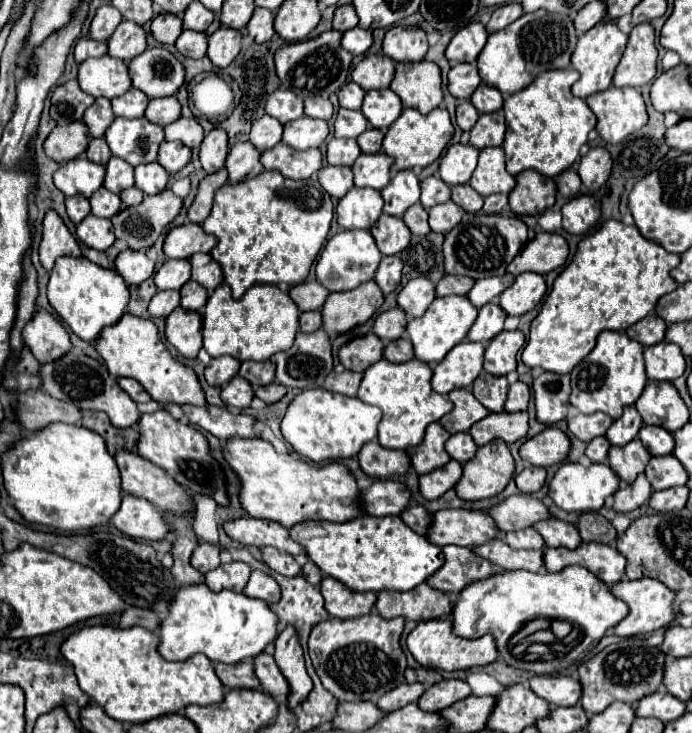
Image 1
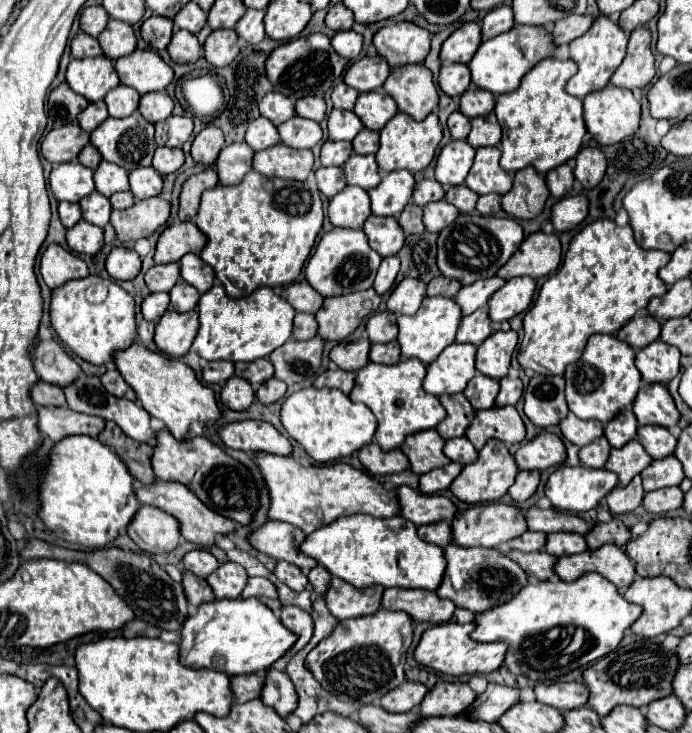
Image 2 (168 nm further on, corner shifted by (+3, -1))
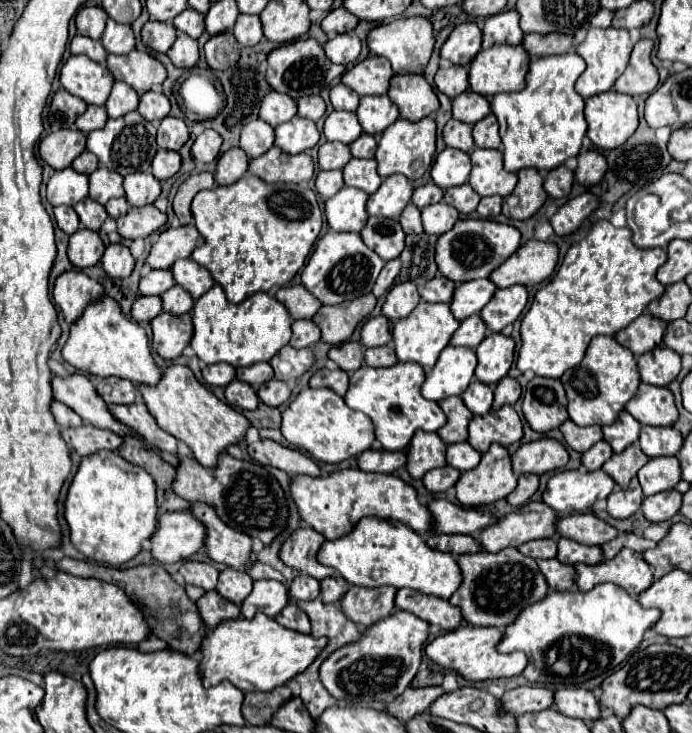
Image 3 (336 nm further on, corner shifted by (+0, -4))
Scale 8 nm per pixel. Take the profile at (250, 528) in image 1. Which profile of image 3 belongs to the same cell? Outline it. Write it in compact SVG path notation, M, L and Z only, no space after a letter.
M302 527L302 529L294 531L292 537L282 545L280 559L288 567L292 567L300 573L306 573L318 581L332 577L336 571L332 567L320 565L316 559L316 553L324 541L326 541L326 537L320 535L318 531L312 531L312 527L308 527L308 529Z

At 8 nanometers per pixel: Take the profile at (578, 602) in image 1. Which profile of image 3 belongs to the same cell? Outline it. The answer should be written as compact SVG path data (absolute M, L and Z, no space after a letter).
M602 583L600 587L594 587L588 593L550 591L542 601L526 607L518 615L518 619L504 629L504 639L500 641L498 651L500 653L524 651L530 663L522 675L532 683L544 683L548 679L554 679L552 675L546 673L544 639L552 639L556 643L562 637L580 635L582 639L588 639L590 645L594 645L590 647L588 657L588 679L594 679L616 669L632 651L636 651L644 639L646 629L650 629L658 619L660 611L644 609L638 603L638 599L634 599L614 583Z

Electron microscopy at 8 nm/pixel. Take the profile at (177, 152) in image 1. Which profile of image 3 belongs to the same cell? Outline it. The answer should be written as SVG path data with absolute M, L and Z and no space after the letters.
M158 149L156 157L152 159L152 175L160 181L170 179L180 169L180 155L176 151Z

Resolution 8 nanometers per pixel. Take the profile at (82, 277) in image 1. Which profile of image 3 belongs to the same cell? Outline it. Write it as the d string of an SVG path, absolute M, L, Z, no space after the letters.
M104 297L100 303L90 305L80 317L80 323L74 323L70 327L70 337L62 349L62 357L72 367L94 377L114 375L128 379L134 385L156 385L162 377L162 369L152 359L144 327L136 321L126 319L120 311L120 305L110 297Z

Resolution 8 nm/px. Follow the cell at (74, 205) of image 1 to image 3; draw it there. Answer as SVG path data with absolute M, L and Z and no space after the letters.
M60 205L60 207L54 207L54 219L58 223L58 227L66 233L66 235L72 235L78 231L78 225L80 225L80 219L76 215L76 211L72 207L66 207L66 205Z

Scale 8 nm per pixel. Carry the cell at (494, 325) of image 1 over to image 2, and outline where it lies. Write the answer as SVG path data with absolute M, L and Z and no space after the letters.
M485 308L465 316L461 320L461 328L457 330L457 342L471 342L475 346L479 346L485 338L489 338L493 334L493 328L491 328L491 320L489 320L489 314Z

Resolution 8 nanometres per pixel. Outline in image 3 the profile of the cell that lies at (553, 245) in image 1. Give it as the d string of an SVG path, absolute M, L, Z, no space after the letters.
M530 239L520 245L512 257L508 257L492 275L488 277L496 287L504 289L510 285L538 285L548 279L558 263L558 247L550 241Z

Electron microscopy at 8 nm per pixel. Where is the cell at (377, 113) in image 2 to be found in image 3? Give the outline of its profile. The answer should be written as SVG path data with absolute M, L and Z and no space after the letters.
M386 95L360 97L360 105L356 109L356 115L358 115L362 129L370 135L382 133L388 125L392 125L400 117L398 107Z

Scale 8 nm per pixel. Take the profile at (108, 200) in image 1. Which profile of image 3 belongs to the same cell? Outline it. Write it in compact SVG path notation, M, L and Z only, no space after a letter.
M82 199L80 203L74 205L74 211L78 213L80 223L82 223L86 229L92 229L92 231L98 231L98 229L102 227L104 219L108 217L106 209L104 209L100 203L92 201L92 199Z

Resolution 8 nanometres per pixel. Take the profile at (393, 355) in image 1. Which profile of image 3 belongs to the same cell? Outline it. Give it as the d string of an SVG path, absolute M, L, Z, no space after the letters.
M388 343L388 345L382 345L382 347L366 349L364 351L364 363L370 365L370 367L390 367L390 365L398 363L398 359L396 359L394 347Z

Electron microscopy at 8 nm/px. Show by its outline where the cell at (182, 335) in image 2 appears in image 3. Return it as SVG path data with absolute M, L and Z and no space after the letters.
M160 313L152 321L152 347L164 359L176 359L188 347L192 339L194 327L190 313L184 315L170 315Z

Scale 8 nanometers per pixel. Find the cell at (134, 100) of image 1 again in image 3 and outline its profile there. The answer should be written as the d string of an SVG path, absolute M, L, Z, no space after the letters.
M114 83L112 93L106 101L106 111L112 119L122 117L122 115L126 115L138 107L138 99L140 97L132 87L128 87L126 83Z

